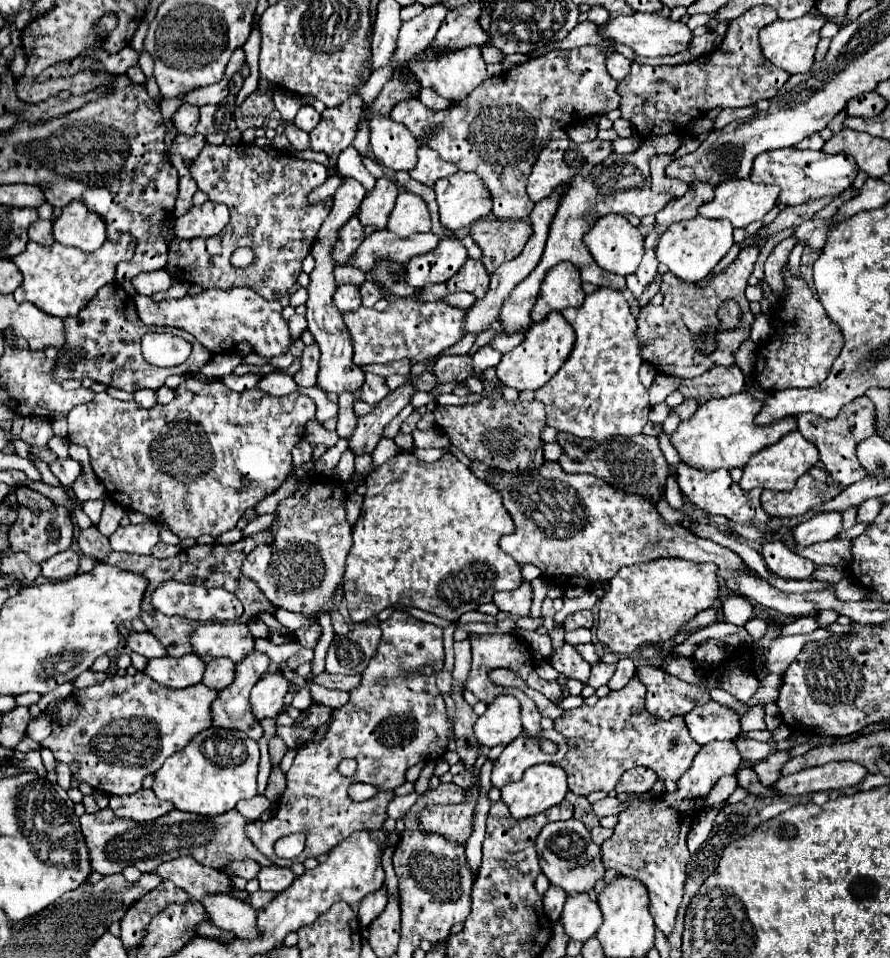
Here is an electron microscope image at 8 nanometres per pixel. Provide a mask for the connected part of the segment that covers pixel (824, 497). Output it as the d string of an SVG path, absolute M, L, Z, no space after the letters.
M801 475L797 479L797 485L793 491L787 493L777 493L777 491L763 491L761 493L761 509L769 517L777 519L791 519L791 517L801 517L815 507L831 501L841 493L841 487L835 483L825 483L825 491L819 489L819 483L809 475Z

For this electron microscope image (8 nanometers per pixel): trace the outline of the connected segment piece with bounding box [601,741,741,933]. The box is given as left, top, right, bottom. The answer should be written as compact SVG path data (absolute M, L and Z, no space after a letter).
M713 741L701 747L691 767L679 777L677 791L663 793L653 799L639 799L635 795L617 795L627 807L619 813L619 823L609 841L601 845L601 859L605 867L619 871L621 875L641 881L649 891L649 911L655 925L663 933L671 933L675 925L677 907L683 897L683 883L687 877L685 863L689 859L687 835L699 813L699 799L705 797L721 775L735 775L741 765L739 753L733 741Z

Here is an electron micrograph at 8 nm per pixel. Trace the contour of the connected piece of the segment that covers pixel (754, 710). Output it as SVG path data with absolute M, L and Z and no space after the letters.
M765 703L751 705L751 709L741 717L743 731L749 731L749 729L765 729L763 717L765 717Z

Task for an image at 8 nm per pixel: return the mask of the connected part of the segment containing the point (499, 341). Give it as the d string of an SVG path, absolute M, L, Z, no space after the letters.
M497 334L489 343L489 346L499 350L503 354L511 351L521 343L524 339L524 335L513 334L512 336L505 336L503 334Z

